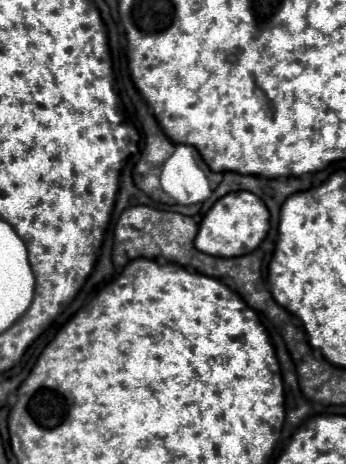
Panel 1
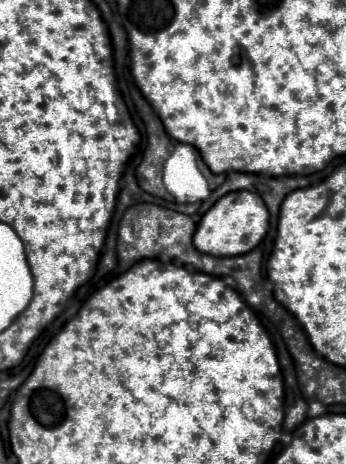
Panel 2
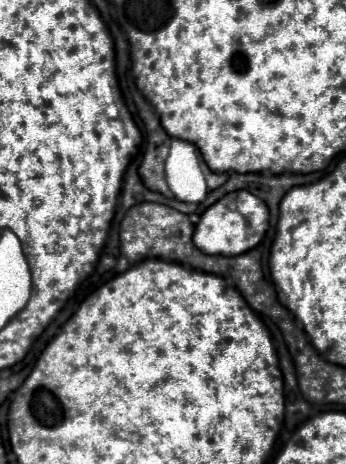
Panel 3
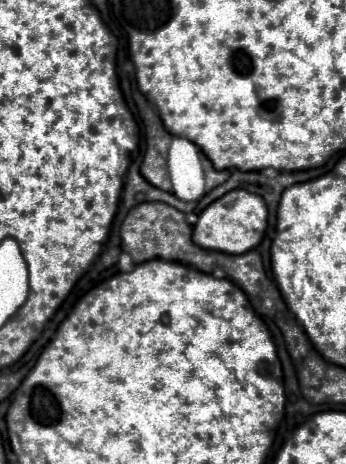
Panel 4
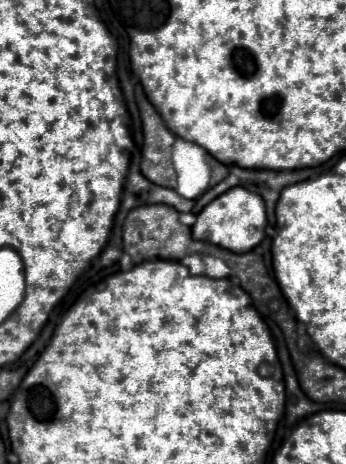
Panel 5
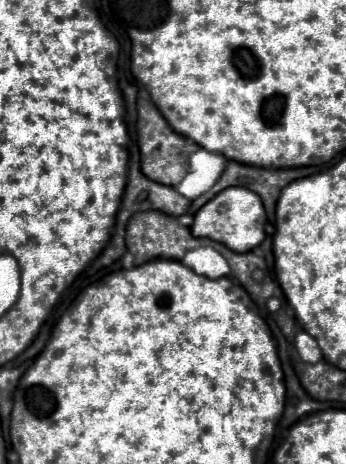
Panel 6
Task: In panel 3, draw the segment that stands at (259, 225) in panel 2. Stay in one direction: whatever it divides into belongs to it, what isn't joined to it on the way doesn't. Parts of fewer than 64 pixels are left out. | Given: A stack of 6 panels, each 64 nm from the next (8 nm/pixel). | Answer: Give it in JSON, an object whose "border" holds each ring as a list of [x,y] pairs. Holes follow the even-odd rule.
{"border":[[[236,190],[226,194],[222,200],[212,204],[196,224],[194,244],[204,254],[222,254],[222,256],[238,256],[254,246],[264,238],[268,230],[268,206],[248,190]]]}

